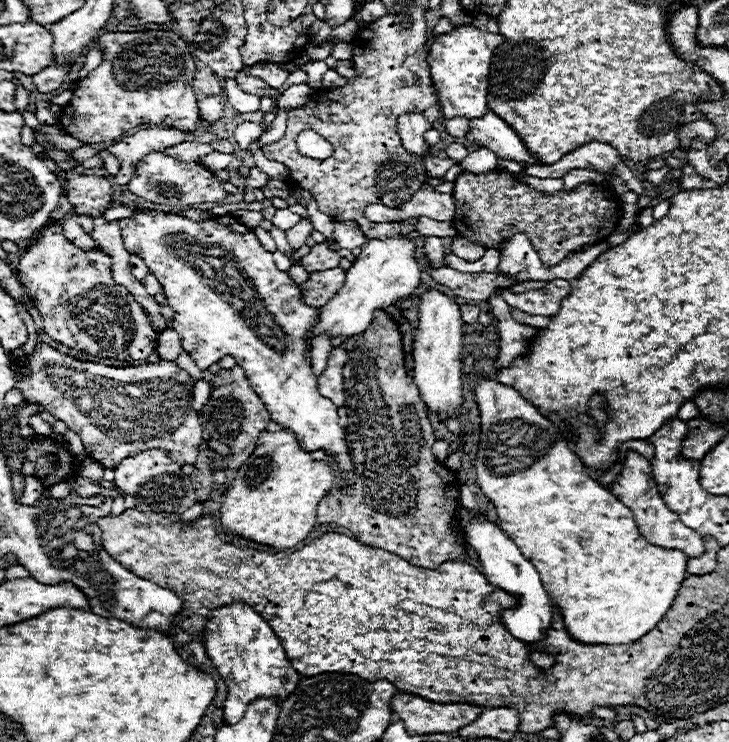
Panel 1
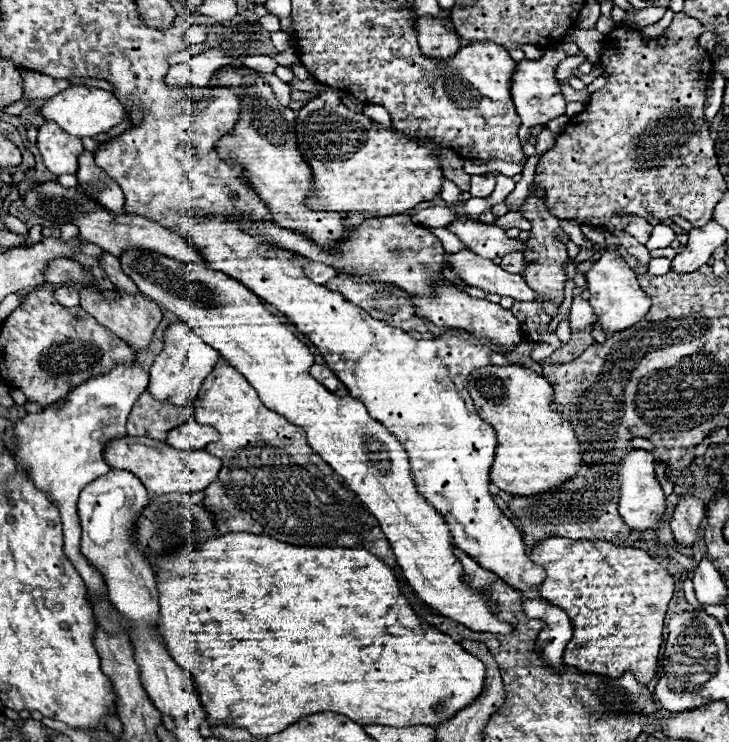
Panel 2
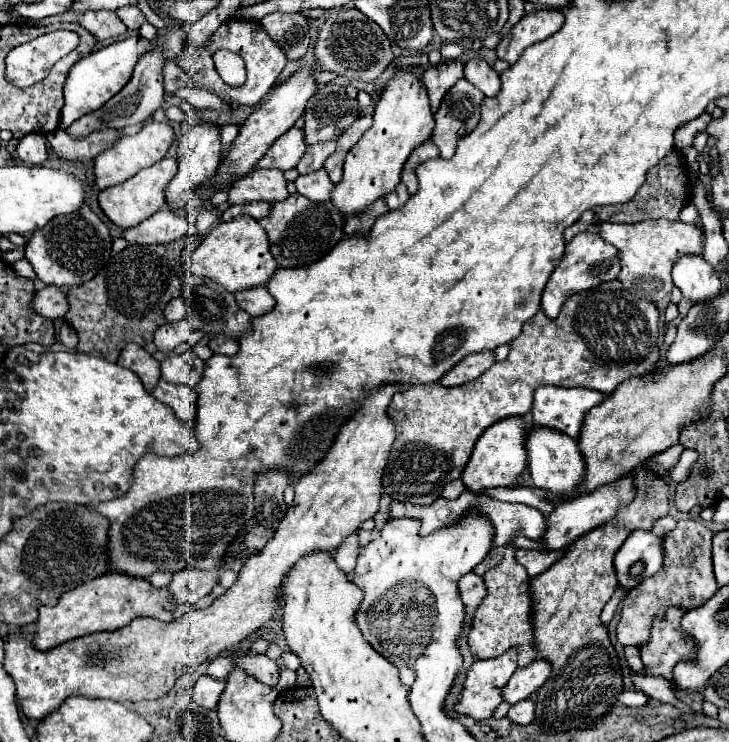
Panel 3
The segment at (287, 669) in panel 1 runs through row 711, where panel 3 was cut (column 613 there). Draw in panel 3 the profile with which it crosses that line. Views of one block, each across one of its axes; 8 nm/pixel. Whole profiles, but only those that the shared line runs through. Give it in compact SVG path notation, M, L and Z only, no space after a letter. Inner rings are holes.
M646 220L638 224L610 224L604 222L598 228L598 234L618 248L620 252L620 274L618 280L622 286L636 298L646 298L650 302L664 300L672 284L672 264L680 254L702 254L702 232L696 224L670 222L670 220Z

